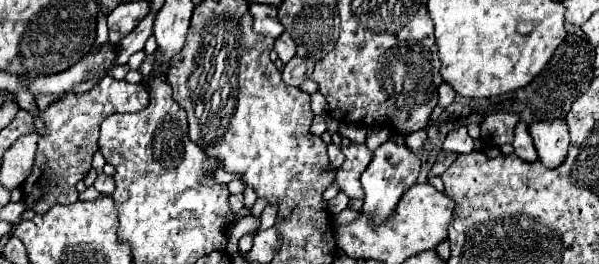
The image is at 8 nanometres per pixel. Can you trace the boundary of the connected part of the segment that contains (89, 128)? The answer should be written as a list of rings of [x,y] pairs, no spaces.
[[[105,76],[93,90],[85,94],[69,94],[57,102],[53,102],[45,112],[41,112],[41,120],[47,126],[47,134],[39,136],[39,146],[37,146],[37,156],[35,156],[35,166],[31,176],[23,184],[23,194],[29,210],[35,210],[37,214],[45,214],[51,206],[55,204],[73,204],[77,202],[77,190],[75,184],[85,178],[85,174],[91,170],[91,158],[99,150],[97,140],[99,140],[99,124],[115,112],[139,112],[149,104],[149,92],[143,84],[129,84],[125,80],[115,80],[111,76]]]

